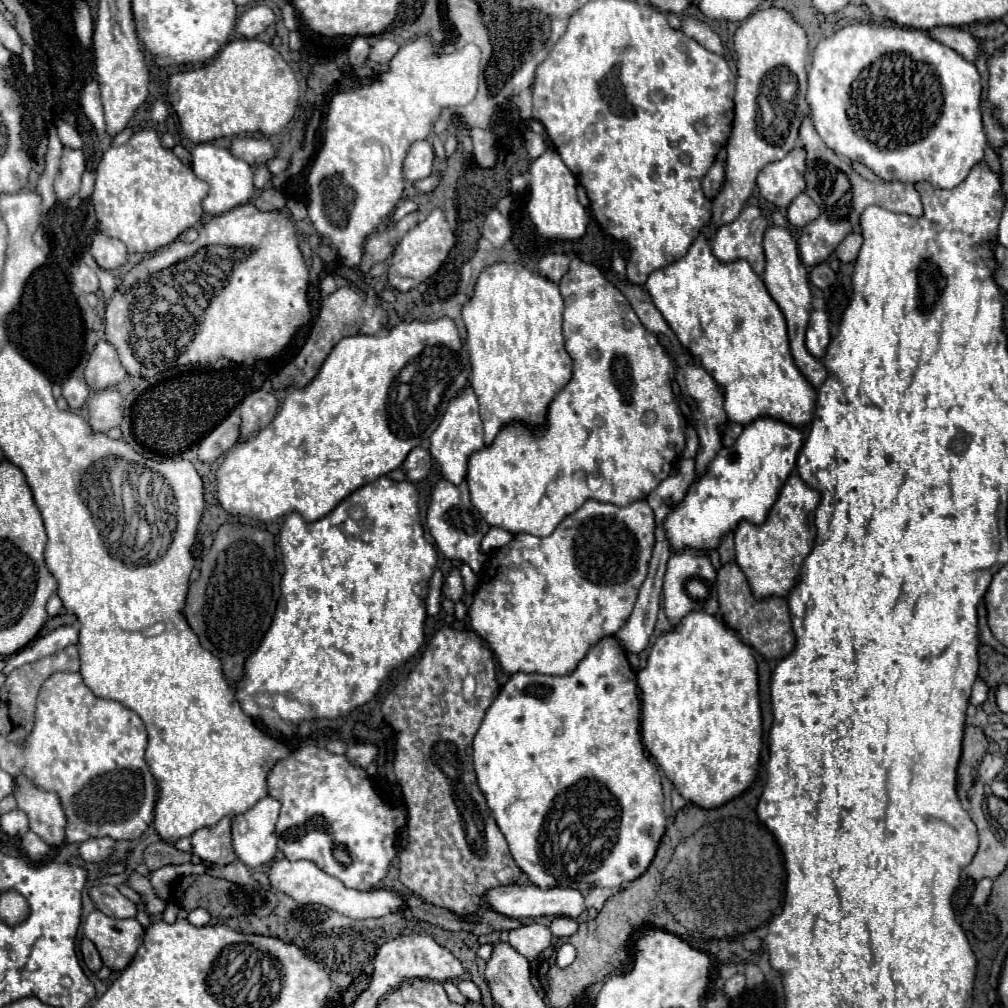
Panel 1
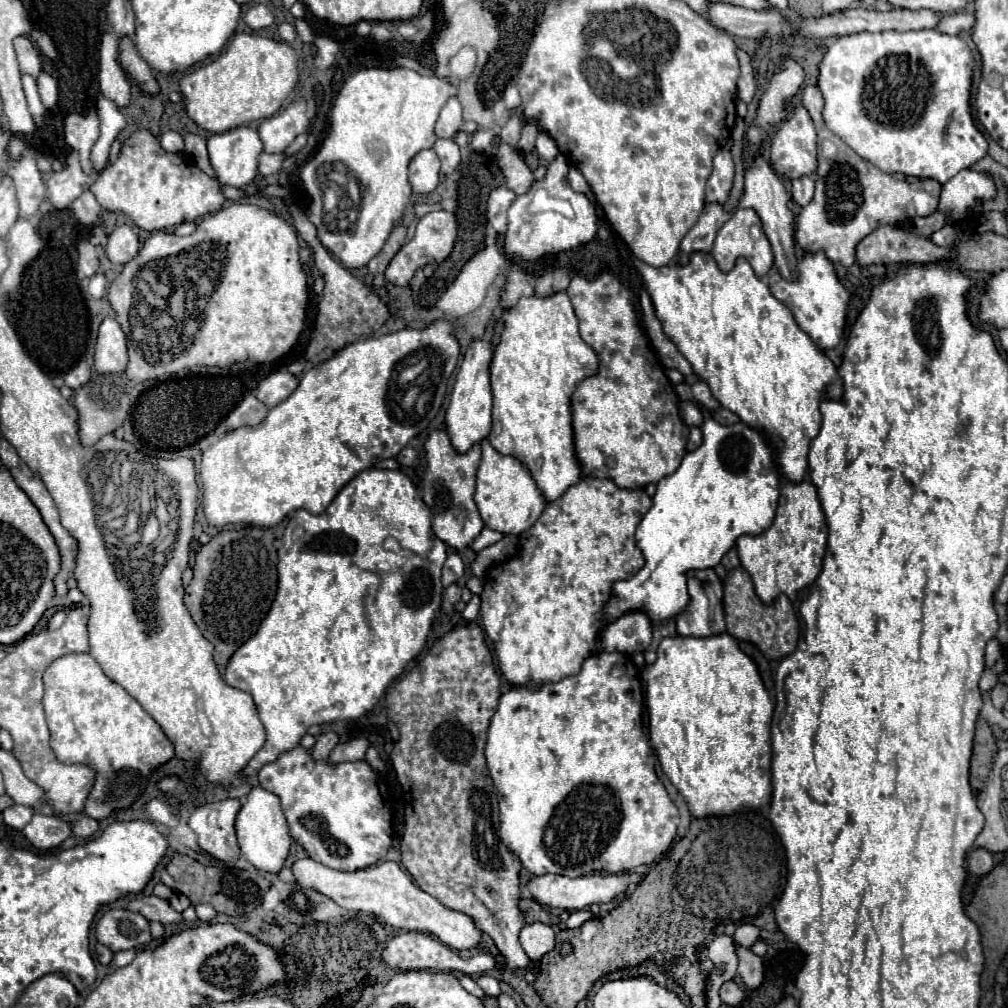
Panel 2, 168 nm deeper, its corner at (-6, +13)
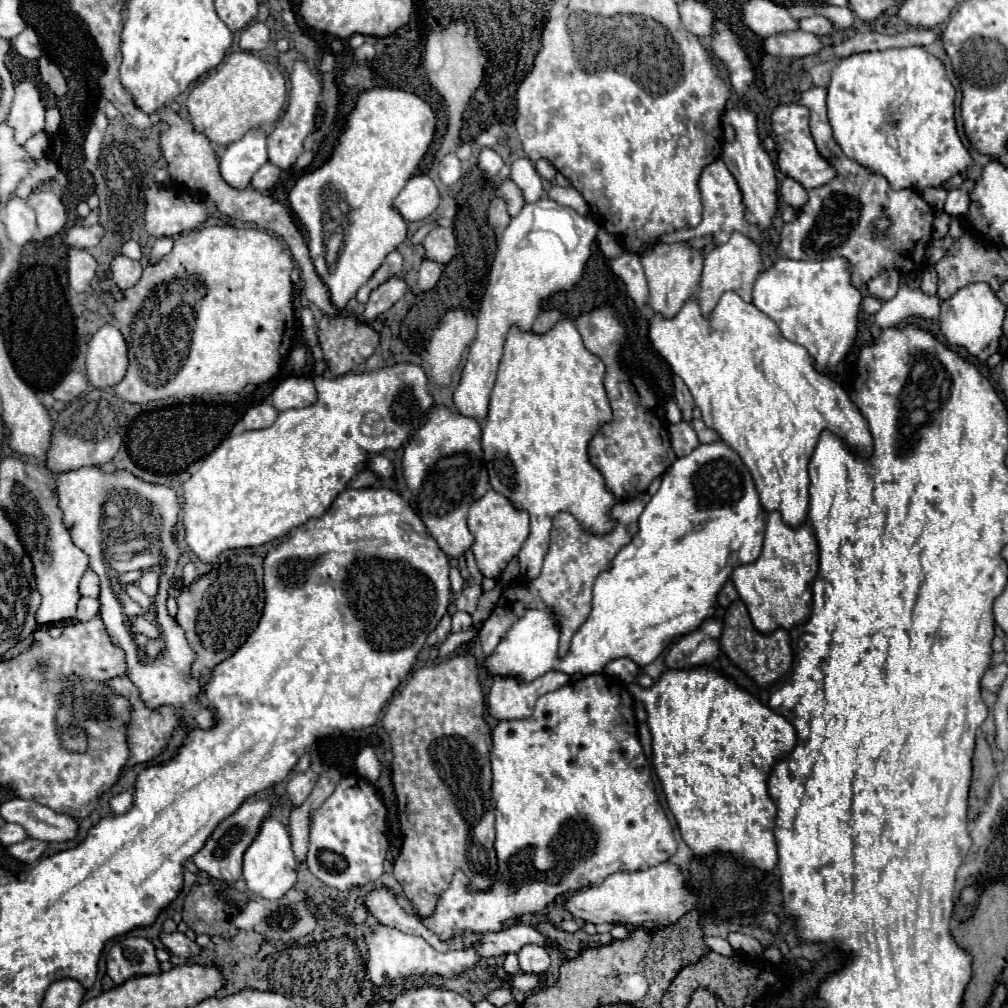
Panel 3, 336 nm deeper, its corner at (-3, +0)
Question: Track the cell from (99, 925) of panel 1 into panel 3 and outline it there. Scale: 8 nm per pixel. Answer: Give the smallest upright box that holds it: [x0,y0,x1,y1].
[106,934,160,984]

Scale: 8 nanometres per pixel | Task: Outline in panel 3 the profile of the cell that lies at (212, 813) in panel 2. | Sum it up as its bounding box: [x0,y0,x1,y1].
[192,800,270,884]

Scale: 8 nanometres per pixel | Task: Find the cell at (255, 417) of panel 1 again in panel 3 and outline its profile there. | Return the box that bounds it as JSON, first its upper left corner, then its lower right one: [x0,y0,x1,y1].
[270,376,316,412]

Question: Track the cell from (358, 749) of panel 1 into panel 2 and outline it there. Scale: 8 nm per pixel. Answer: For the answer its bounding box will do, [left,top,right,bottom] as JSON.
[327,739,367,765]

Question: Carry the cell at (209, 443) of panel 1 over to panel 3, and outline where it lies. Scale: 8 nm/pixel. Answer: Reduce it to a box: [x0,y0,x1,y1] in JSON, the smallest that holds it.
[242,400,278,430]

